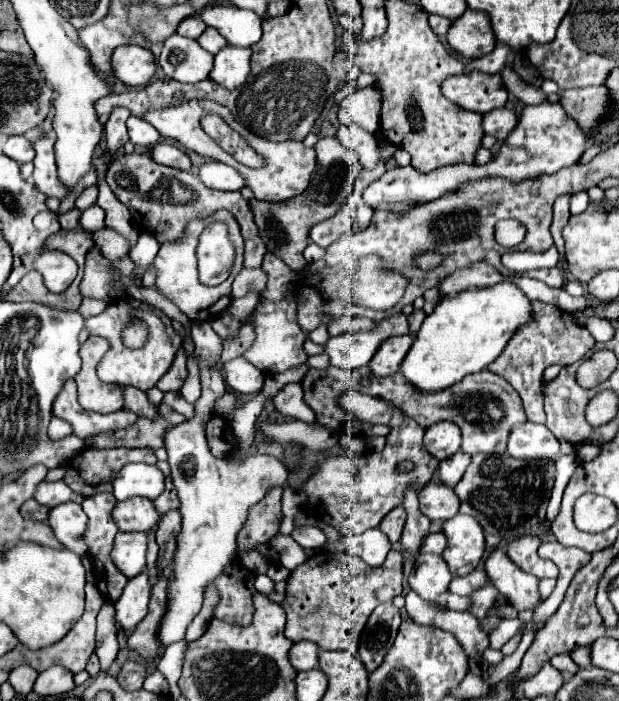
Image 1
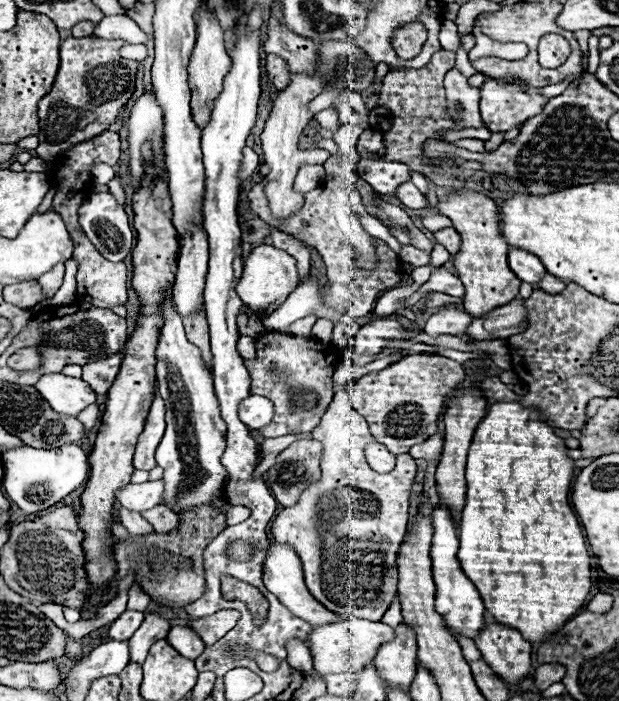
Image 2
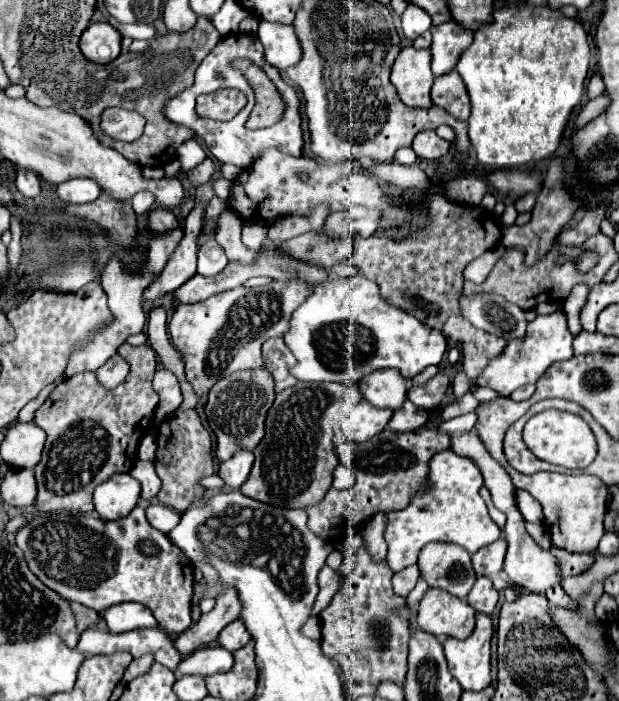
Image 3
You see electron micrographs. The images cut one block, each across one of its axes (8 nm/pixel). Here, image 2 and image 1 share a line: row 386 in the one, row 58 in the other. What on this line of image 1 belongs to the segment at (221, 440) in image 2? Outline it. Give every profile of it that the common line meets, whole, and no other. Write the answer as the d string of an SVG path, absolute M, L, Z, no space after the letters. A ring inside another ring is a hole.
M172 34L164 42L162 54L158 58L164 74L178 82L200 82L208 78L212 62L214 56L204 52L204 48L196 40L178 34Z

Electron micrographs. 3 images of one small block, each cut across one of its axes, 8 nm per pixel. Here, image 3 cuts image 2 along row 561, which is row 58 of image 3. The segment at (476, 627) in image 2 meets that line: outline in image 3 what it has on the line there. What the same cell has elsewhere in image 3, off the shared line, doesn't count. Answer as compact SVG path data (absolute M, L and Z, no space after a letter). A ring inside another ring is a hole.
M448 20L440 26L432 26L432 72L442 76L454 70L460 54L472 44L472 30L460 26L454 20Z

